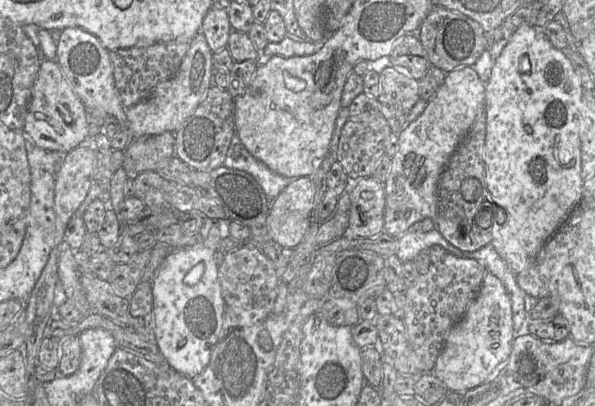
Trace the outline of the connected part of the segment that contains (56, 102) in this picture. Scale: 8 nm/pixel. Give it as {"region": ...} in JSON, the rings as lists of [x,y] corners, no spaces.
{"region":[[[44,58],[40,63],[22,131],[36,146],[58,152],[69,152],[90,141],[90,125],[86,120],[85,107],[55,60]]]}

